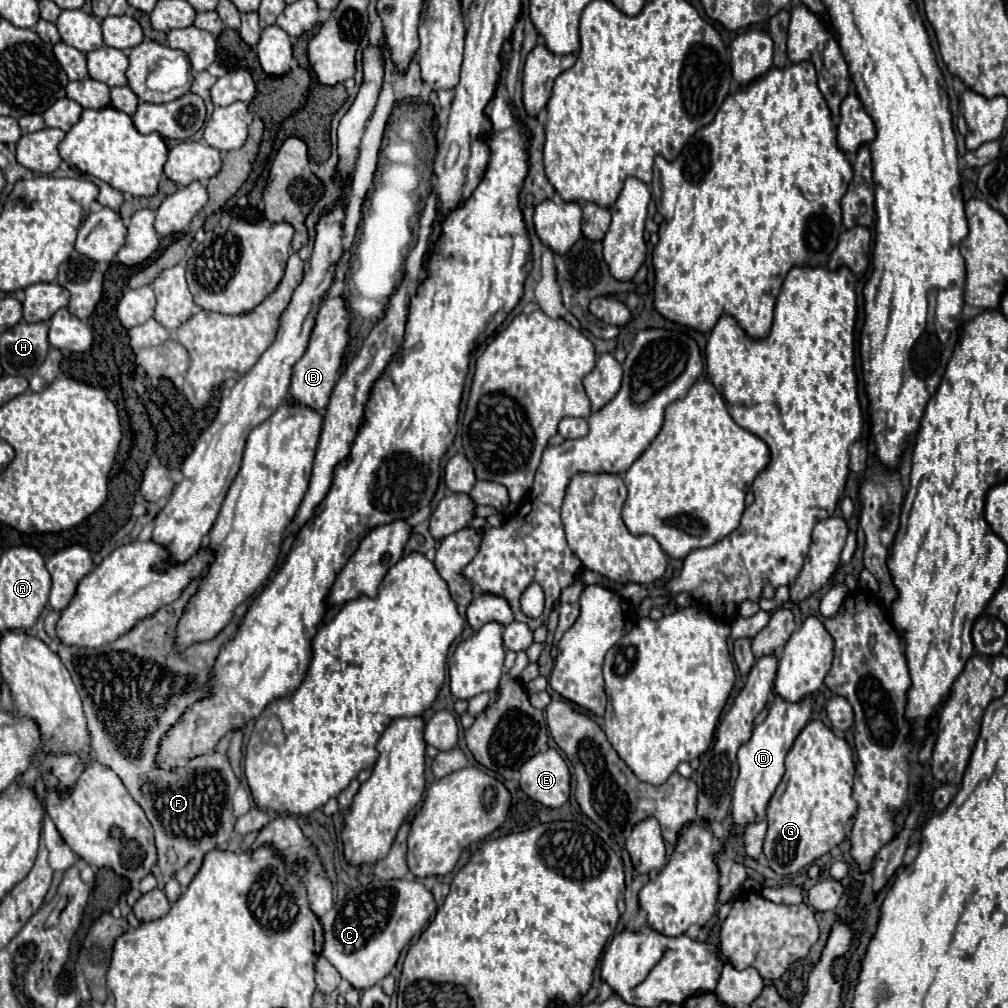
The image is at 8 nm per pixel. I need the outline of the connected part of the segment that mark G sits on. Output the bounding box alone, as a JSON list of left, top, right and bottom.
[764,721,856,875]

